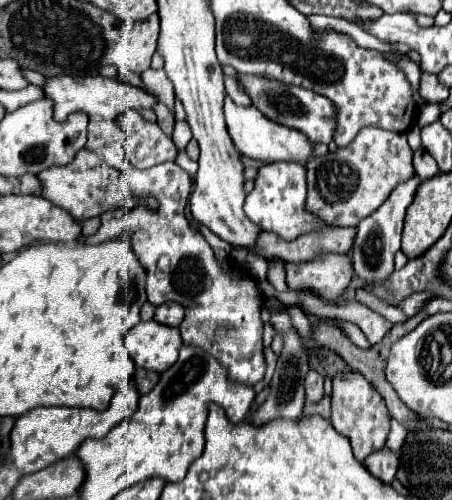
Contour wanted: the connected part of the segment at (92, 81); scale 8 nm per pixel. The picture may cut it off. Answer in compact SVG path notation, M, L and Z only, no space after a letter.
M67 74L59 78L47 78L41 90L45 98L53 100L53 118L57 118L57 122L65 120L65 116L69 116L71 112L85 112L89 116L113 120L125 110L153 108L153 104L157 102L155 96L147 94L141 88L135 88L131 84L121 84L115 78L103 78L103 76L69 76Z

